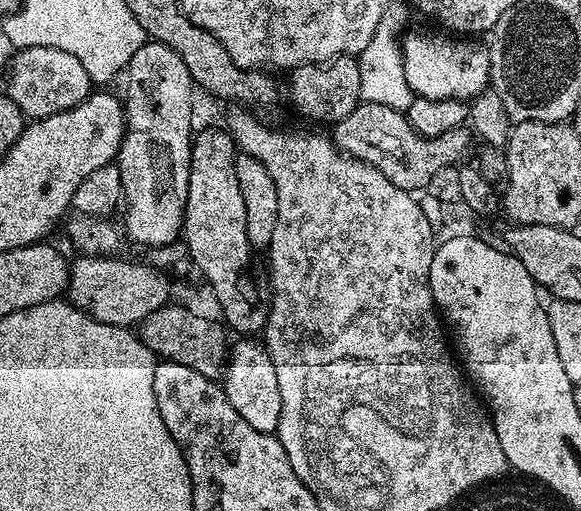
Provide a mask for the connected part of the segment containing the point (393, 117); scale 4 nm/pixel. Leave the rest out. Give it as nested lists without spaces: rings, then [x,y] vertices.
[[[362,101],[353,113],[349,113],[349,117],[334,124],[333,131],[333,142],[344,155],[352,155],[362,163],[368,163],[373,169],[385,173],[397,189],[412,193],[422,192],[437,169],[458,164],[458,159],[470,149],[473,140],[472,132],[466,126],[454,127],[449,129],[449,133],[426,139],[415,132],[413,125],[409,125],[404,112],[389,109],[389,105],[384,103]]]

